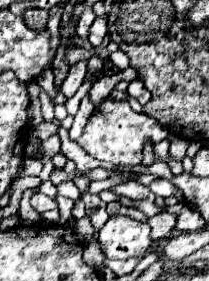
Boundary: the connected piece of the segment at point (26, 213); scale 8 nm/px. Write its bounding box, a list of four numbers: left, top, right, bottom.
[18,189,44,223]

